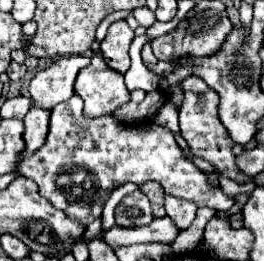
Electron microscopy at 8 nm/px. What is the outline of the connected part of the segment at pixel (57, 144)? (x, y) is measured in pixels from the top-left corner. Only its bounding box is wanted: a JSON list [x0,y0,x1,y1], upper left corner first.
[19,96,235,228]

